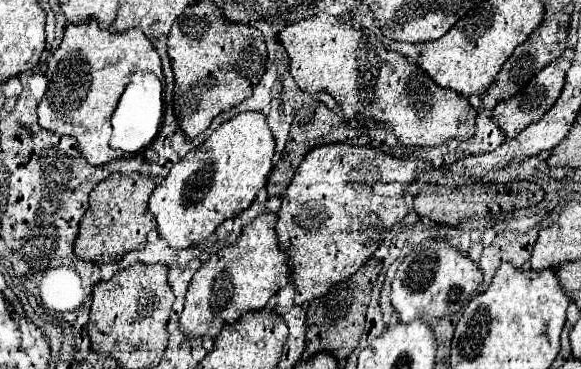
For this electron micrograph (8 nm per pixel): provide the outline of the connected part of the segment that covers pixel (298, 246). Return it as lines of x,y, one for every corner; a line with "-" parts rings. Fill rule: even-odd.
344,143
320,145
304,157
286,189
282,207
278,211
278,221
274,225
274,231
278,233
278,247
288,255
290,281
296,287
296,305
312,303
314,299
326,295
332,285
346,281
368,259
374,257
374,251
384,241
384,233
404,221
408,215
404,195
410,175
414,173
406,173
402,167
398,167
398,163
400,159
386,155
376,147
356,147

